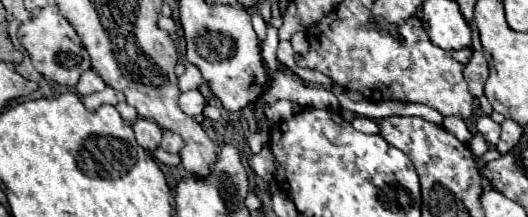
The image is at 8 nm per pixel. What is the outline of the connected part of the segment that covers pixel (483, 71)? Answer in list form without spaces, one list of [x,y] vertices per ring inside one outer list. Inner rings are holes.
[[[473,49],[469,63],[465,63],[465,67],[463,67],[463,77],[469,85],[469,91],[475,97],[483,95],[483,83],[487,81],[487,59],[485,59],[483,51]]]

